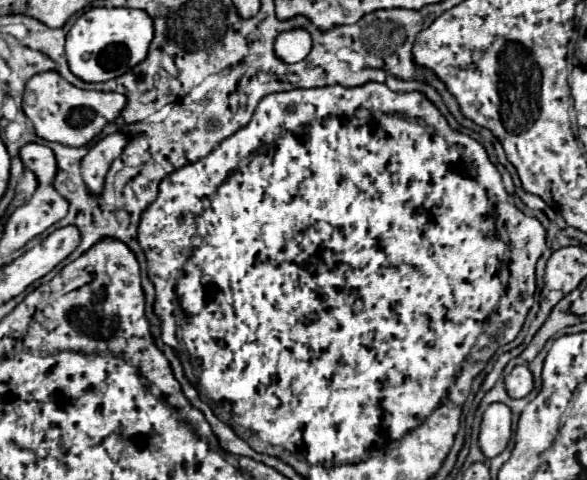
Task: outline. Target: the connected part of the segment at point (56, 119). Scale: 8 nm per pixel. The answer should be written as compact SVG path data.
M57 72L35 74L23 94L23 112L33 122L39 138L49 142L59 142L65 146L85 146L91 142L107 122L113 122L125 106L125 96L115 92L97 92L97 90L79 90L61 78Z

